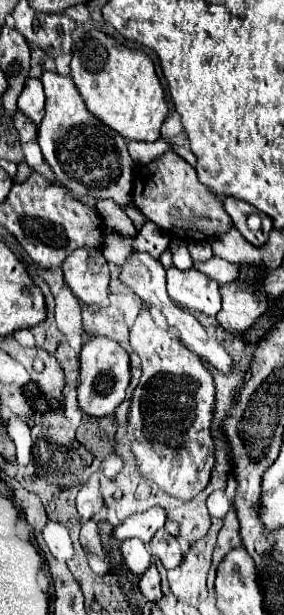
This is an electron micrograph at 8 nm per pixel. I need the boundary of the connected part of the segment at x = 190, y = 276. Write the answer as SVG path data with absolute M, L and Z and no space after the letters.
M176 267L168 269L168 295L176 305L190 311L202 311L206 315L216 315L220 311L220 291L218 283L212 283L208 275L198 269L180 271Z

